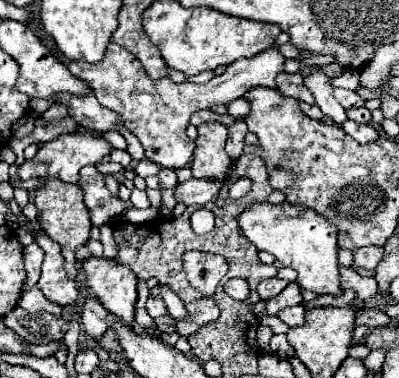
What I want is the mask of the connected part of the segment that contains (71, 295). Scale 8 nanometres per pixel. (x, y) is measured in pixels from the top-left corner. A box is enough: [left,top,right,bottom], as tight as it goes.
[31,221,77,307]

